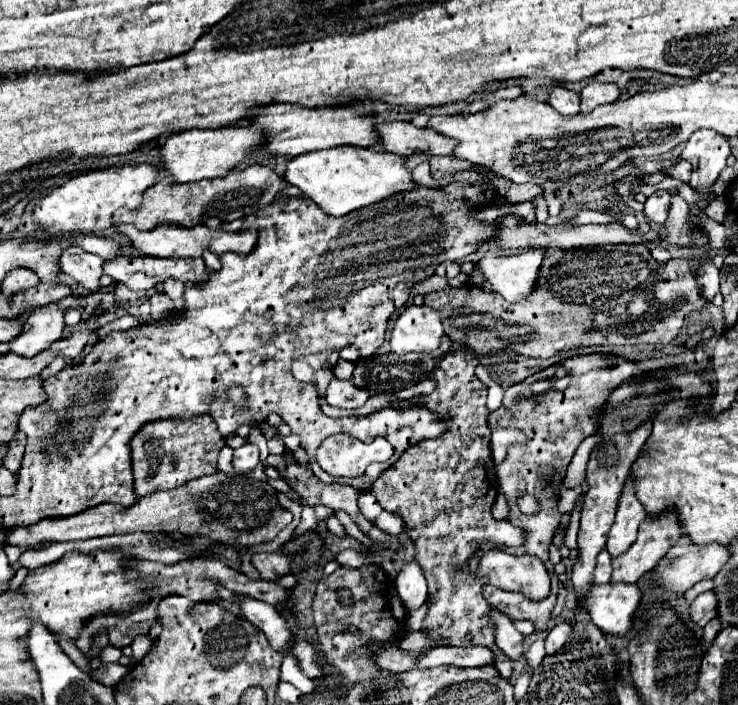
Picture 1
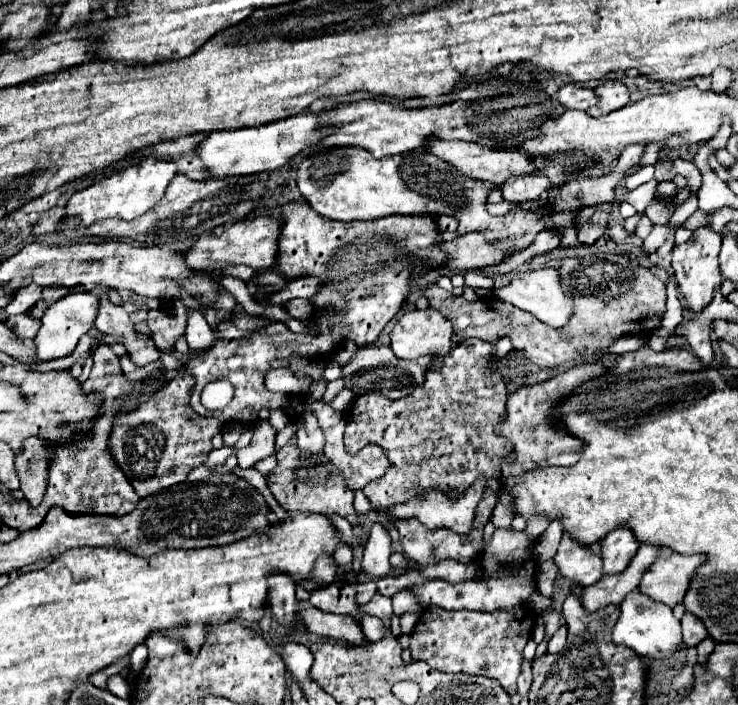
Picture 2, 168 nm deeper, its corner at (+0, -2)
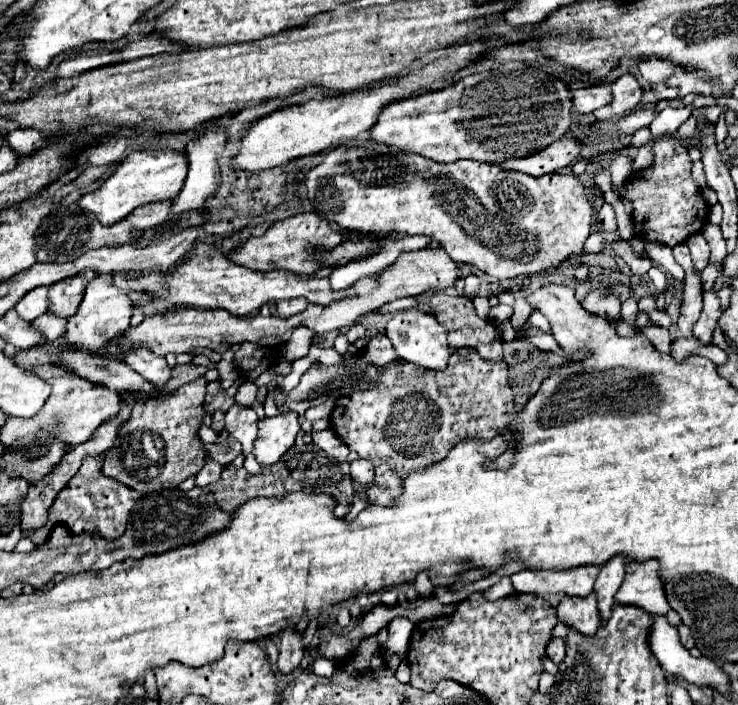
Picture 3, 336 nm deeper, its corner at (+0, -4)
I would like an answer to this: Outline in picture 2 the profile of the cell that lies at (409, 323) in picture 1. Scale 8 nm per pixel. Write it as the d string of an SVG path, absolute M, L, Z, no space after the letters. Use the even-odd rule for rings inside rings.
M433 308L405 312L397 320L397 324L391 332L391 350L399 358L419 358L425 354L445 356L449 352L449 348L451 348L451 322Z

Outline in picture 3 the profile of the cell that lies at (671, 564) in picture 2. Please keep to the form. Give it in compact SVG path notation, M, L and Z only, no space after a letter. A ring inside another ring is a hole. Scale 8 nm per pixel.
M631 562L625 566L625 580L615 594L615 602L633 604L649 614L665 616L669 612L669 604L665 598L663 582L659 578L659 562Z

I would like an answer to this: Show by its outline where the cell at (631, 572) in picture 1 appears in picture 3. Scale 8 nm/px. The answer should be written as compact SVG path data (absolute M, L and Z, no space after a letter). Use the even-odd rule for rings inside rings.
M595 594L585 598L565 596L557 606L557 620L583 636L593 636L601 624Z

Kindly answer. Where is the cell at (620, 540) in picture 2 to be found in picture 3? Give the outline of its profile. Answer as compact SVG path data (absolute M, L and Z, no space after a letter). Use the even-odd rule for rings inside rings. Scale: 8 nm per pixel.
M615 556L613 560L609 560L609 564L605 564L605 568L601 566L601 572L597 576L595 594L597 594L599 614L601 614L601 626L605 626L609 616L611 616L611 608L615 604L613 596L615 596L617 588L621 586L621 580L625 576L625 564L627 562L623 560L623 556Z

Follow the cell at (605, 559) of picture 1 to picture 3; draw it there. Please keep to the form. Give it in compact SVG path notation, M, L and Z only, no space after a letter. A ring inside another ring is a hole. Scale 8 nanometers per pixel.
M579 566L571 570L521 570L511 576L515 592L529 594L567 594L567 596L589 596L593 592L595 578L599 574L597 566Z

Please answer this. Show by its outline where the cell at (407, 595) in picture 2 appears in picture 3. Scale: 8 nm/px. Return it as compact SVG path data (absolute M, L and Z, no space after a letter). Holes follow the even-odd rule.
M395 618L387 626L389 638L383 644L383 658L385 662L391 660L391 656L399 656L401 660L407 660L407 648L409 648L409 620L407 618Z

